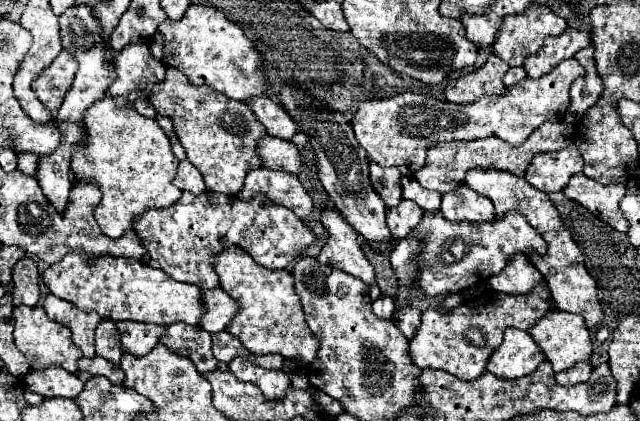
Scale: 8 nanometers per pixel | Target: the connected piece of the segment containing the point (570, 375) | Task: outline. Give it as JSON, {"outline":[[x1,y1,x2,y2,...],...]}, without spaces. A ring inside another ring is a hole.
{"outline":[[581,362,581,364,565,370,565,372,555,374,555,380,561,386,575,386,575,384,587,382,589,374,591,374,591,362]]}

